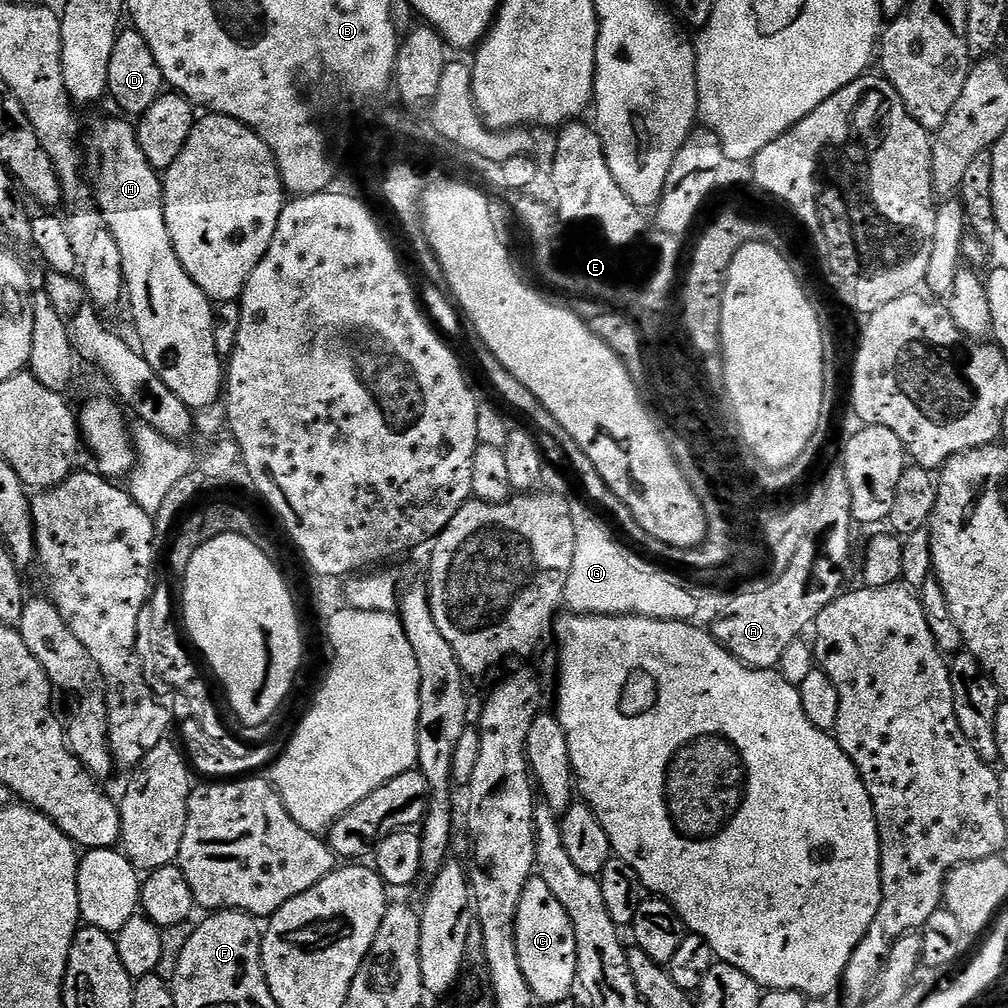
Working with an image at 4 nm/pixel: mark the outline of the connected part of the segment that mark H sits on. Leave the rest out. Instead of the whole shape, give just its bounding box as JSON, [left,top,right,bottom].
[87,120,226,410]

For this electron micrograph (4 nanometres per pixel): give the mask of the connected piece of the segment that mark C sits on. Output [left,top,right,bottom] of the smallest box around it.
[516,878,578,1006]

